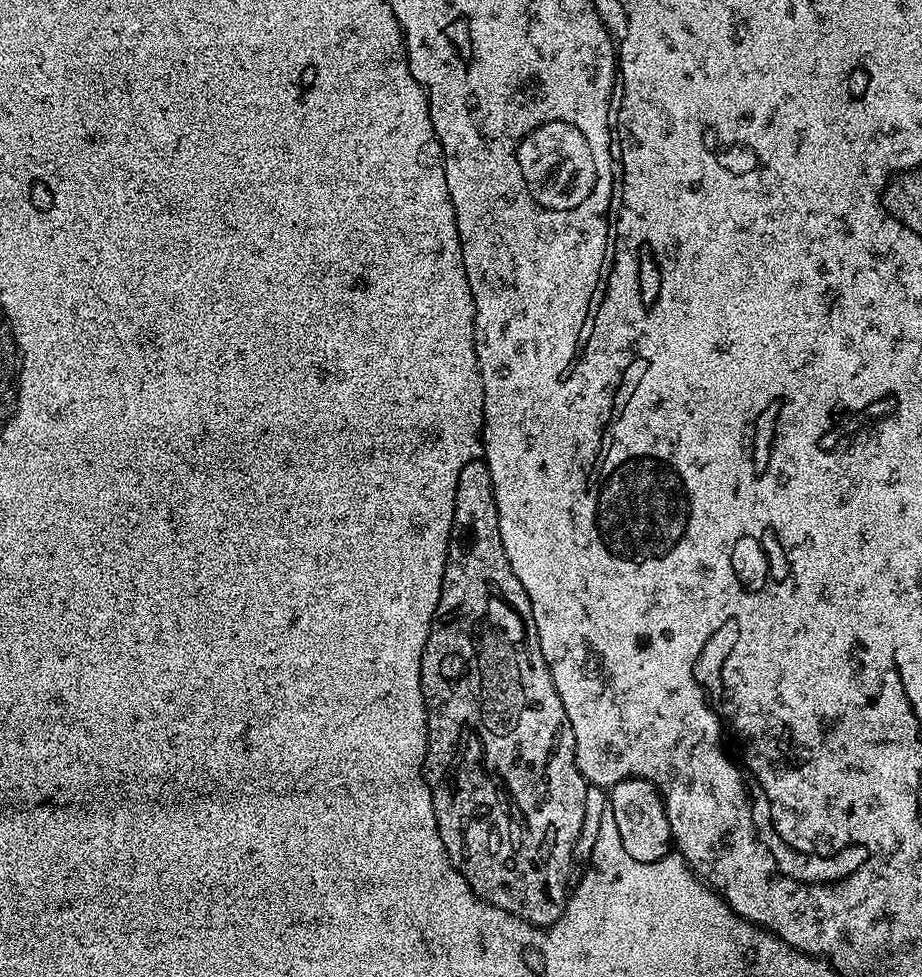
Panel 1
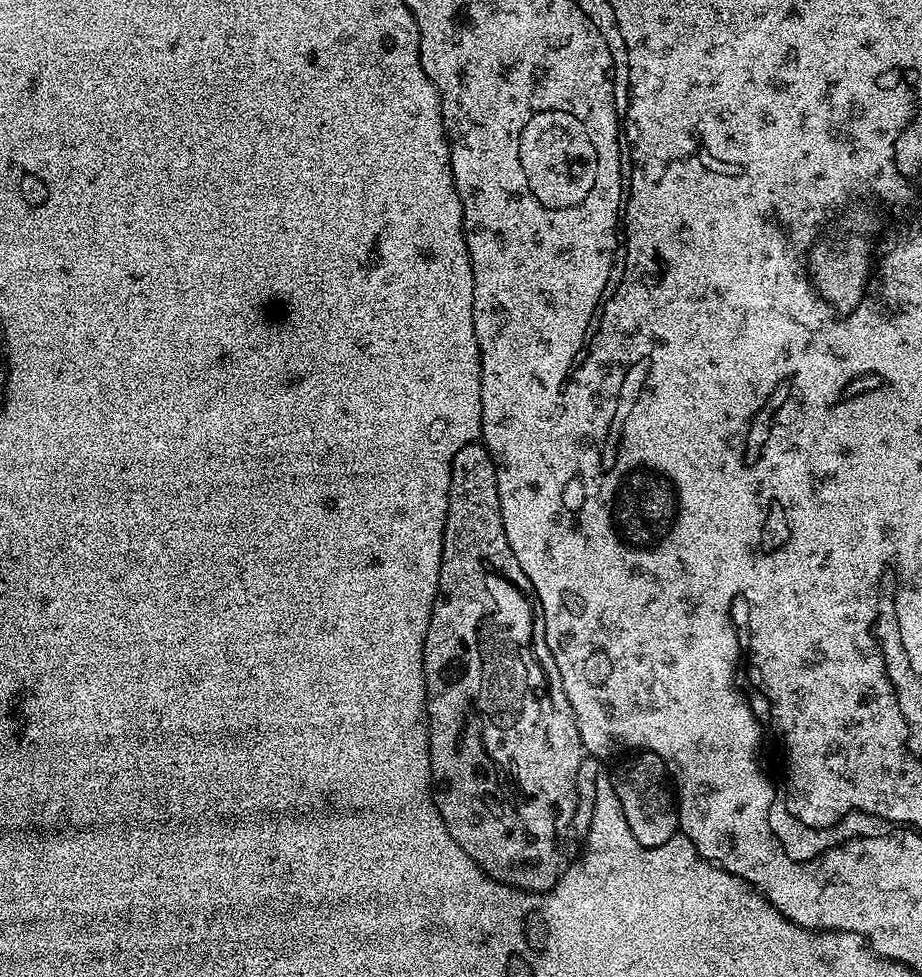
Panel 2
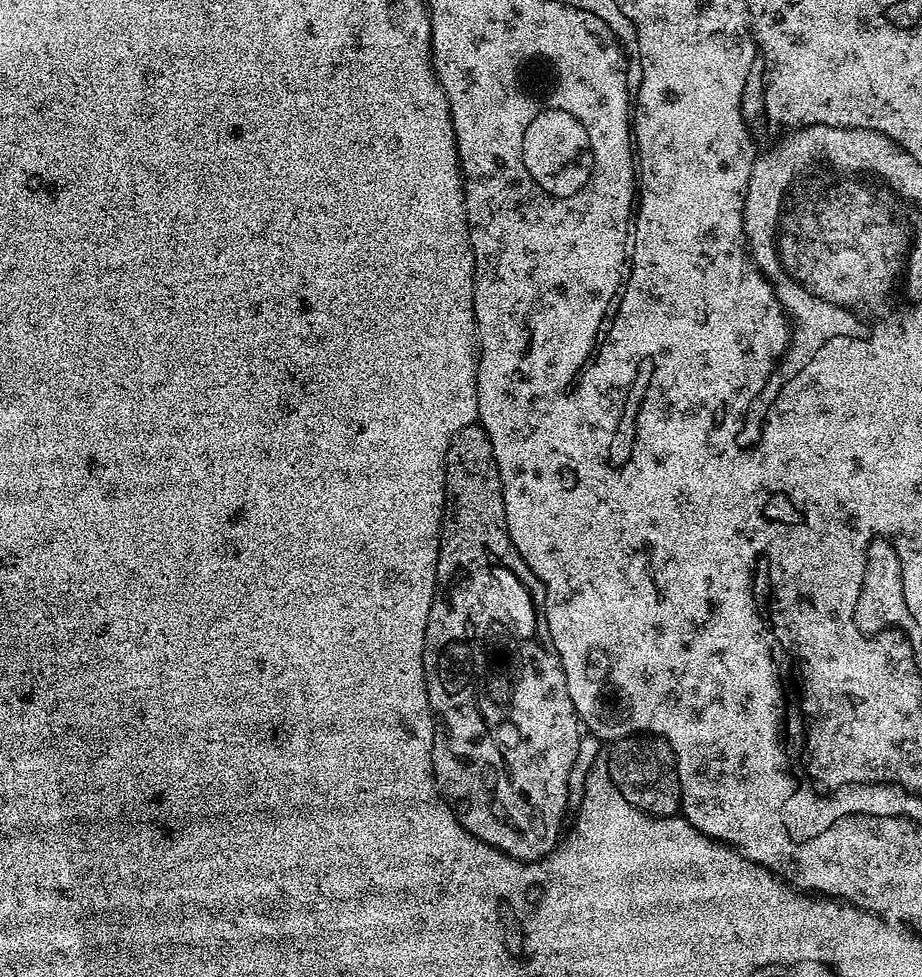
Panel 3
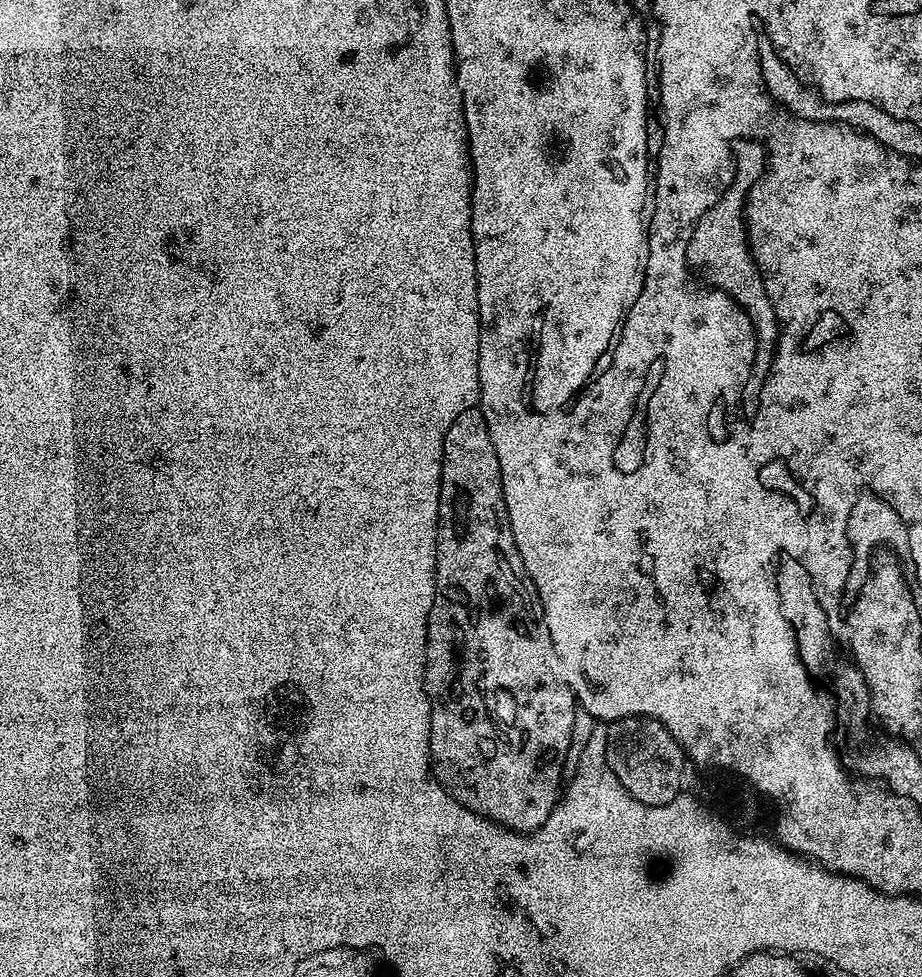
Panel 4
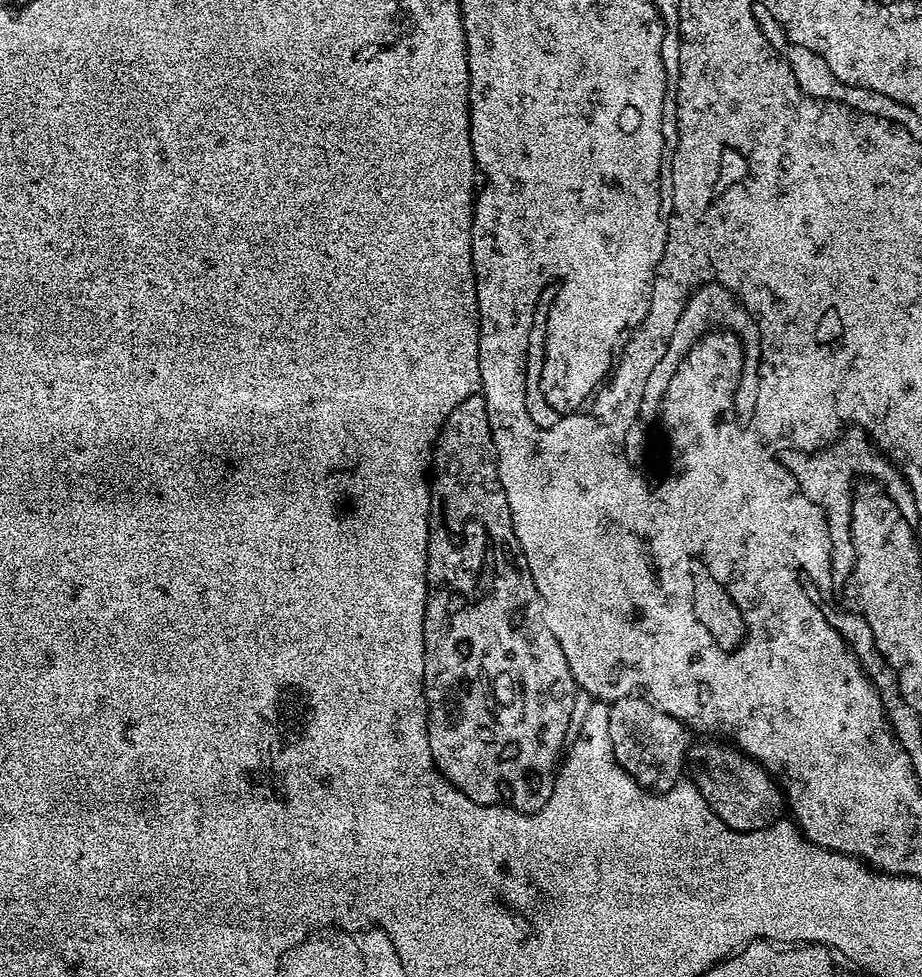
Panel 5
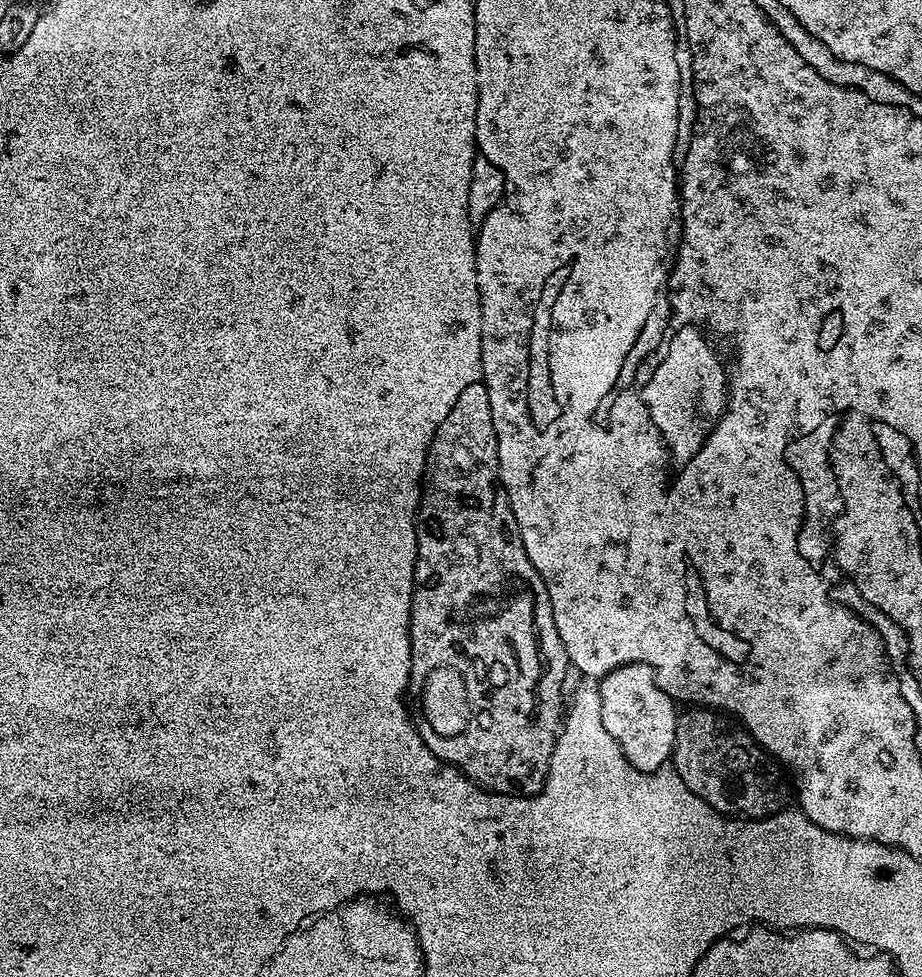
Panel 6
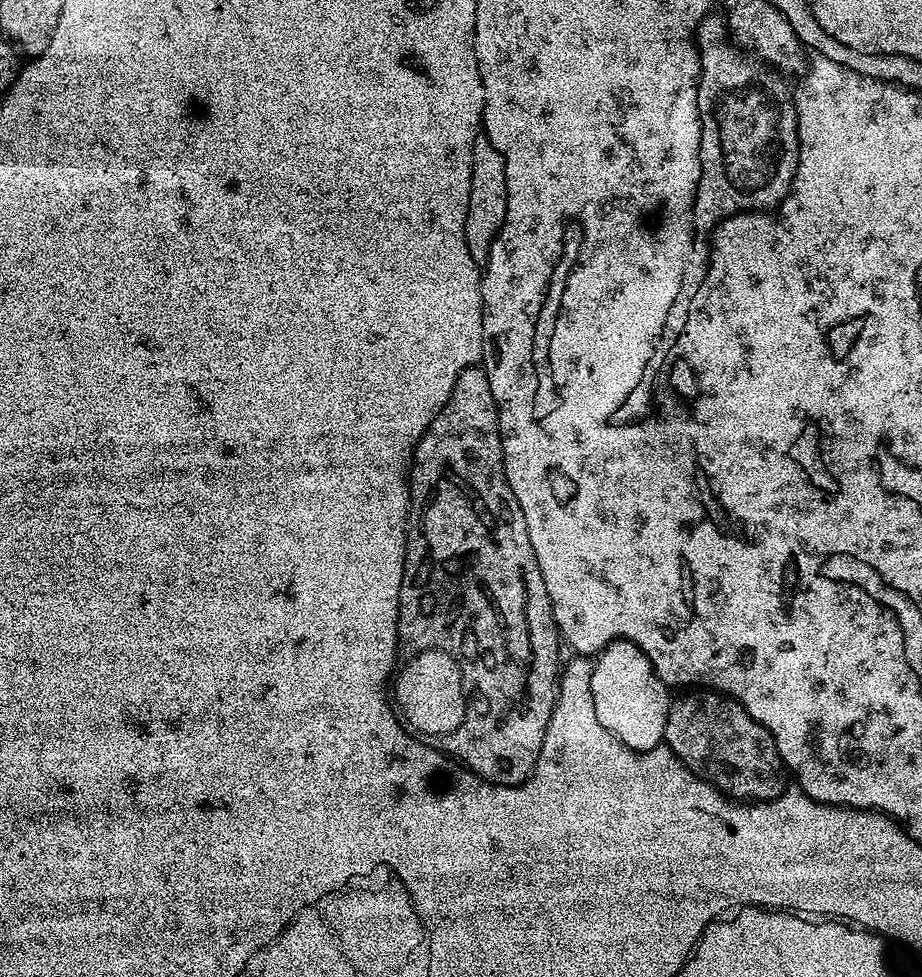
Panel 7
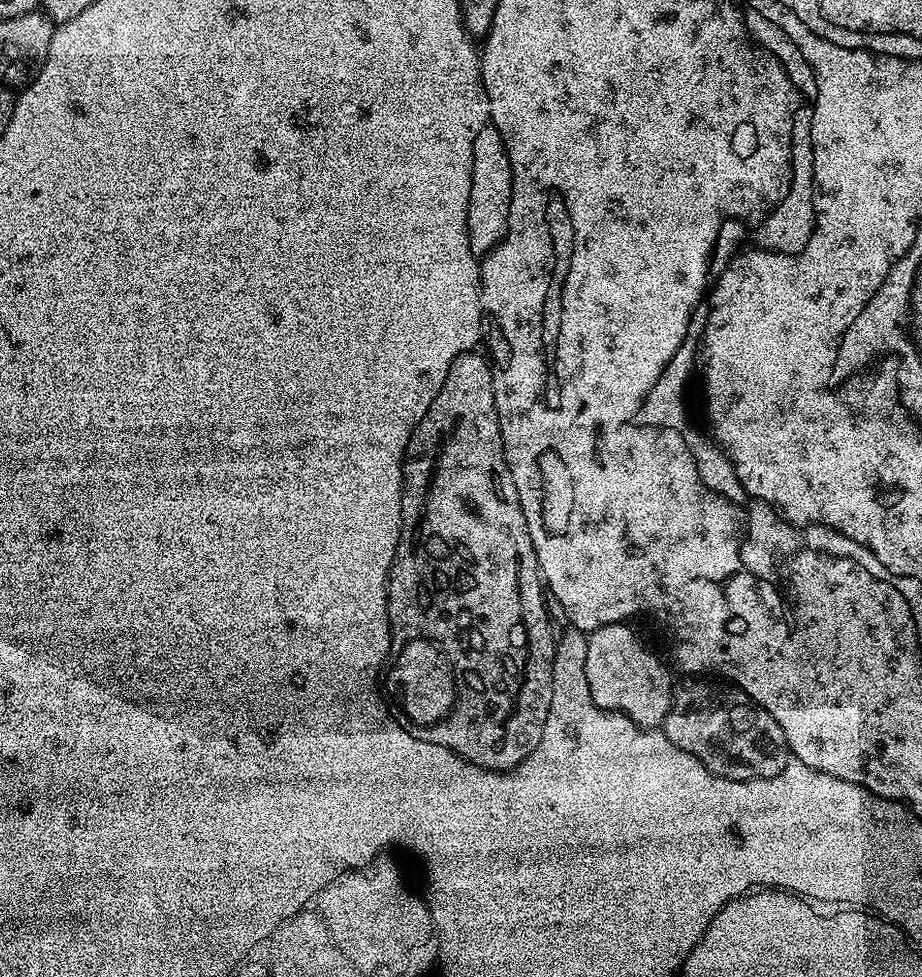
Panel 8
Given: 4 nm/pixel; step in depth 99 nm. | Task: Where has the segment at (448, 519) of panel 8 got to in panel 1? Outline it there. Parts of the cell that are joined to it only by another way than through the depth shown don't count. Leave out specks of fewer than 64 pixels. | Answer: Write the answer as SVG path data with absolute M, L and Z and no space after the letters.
M480 458L462 466L462 474L458 474L458 490L454 498L454 522L448 535L448 557L442 578L442 594L432 619L432 629L426 638L426 646L422 650L420 685L424 695L424 709L428 715L428 749L424 763L424 778L428 781L428 789L434 802L434 818L438 834L446 846L448 860L459 870L462 878L466 878L474 894L487 904L505 908L507 912L519 916L521 920L526 920L530 924L537 926L556 924L564 912L564 905L567 904L570 895L568 875L572 872L572 843L579 838L580 831L584 828L590 785L576 765L574 730L570 726L570 718L566 718L562 698L558 698L558 690L546 666L546 658L542 658L542 646L538 642L538 626L534 626L534 610L530 610L530 598L526 598L522 582L514 578L514 570L510 570L510 562L506 562L506 550L502 550L502 534L498 530L498 506L494 502L490 470Z

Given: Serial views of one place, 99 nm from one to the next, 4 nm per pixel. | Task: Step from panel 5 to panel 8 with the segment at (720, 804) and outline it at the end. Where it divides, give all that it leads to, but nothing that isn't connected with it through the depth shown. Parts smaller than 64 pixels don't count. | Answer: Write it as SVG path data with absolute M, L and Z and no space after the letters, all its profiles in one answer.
M712 684L677 687L662 725L664 736L670 738L674 746L697 756L715 776L727 780L757 780L782 774L790 763L782 726L741 688L724 687L728 688L715 688Z

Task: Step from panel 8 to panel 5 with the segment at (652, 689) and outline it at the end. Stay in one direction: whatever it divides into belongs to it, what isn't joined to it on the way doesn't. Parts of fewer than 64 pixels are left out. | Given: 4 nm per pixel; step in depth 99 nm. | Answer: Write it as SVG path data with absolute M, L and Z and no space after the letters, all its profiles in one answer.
M633 694L621 700L611 701L608 713L610 714L610 742L614 746L614 758L638 782L649 792L665 792L670 790L681 779L680 771L685 771L686 757L690 752L689 733L684 725L679 724L670 714L666 714L657 704L640 694Z

